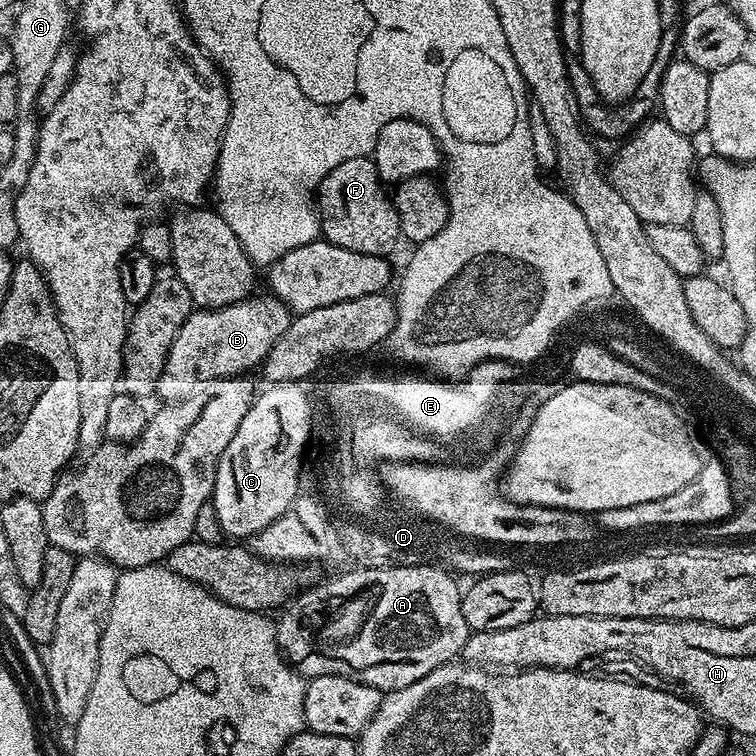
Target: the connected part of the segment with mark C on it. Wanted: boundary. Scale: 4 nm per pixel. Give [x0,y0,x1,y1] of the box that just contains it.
[211,383,312,542]

